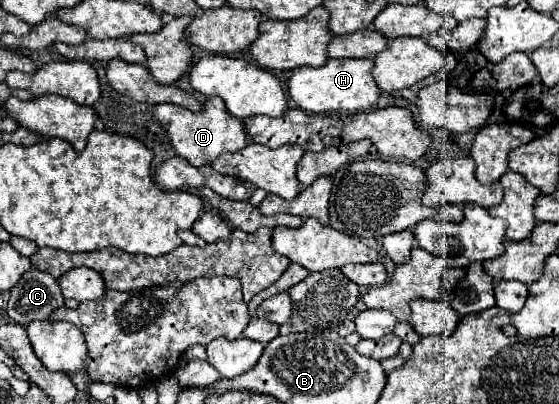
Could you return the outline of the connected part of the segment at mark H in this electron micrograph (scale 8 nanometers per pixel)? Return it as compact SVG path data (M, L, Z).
M330 58L324 66L312 68L302 66L292 72L288 80L288 92L292 100L306 112L330 114L330 112L366 112L370 110L380 96L378 84L372 76L374 62L368 58L360 60L334 60Z

